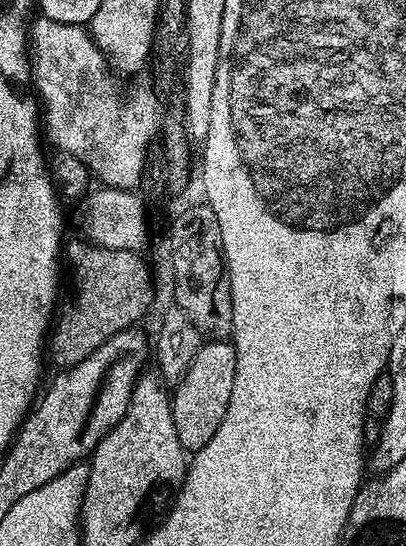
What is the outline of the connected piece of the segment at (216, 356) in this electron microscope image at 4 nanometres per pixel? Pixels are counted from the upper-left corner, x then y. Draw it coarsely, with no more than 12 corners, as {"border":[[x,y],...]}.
{"border":[[211,340],[172,392],[187,453],[220,430],[236,378],[233,343]]}

